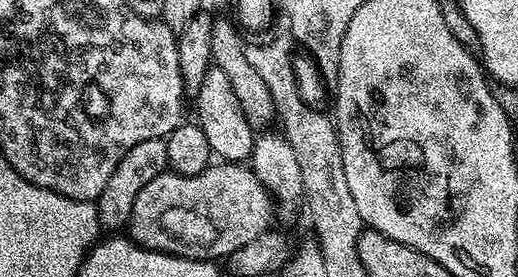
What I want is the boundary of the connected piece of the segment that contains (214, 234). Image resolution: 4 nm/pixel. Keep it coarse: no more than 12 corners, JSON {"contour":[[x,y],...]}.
{"contour":[[244,163],[159,173],[126,226],[145,249],[227,259],[273,224]]}

